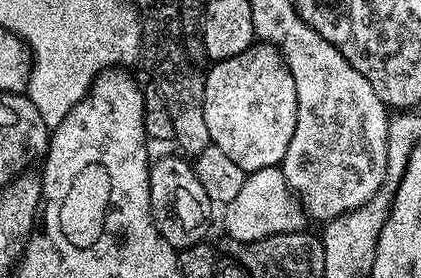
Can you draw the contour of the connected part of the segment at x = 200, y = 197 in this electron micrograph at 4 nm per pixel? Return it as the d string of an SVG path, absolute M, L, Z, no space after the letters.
M166 155L158 160L155 158L151 162L150 216L154 219L158 236L168 241L170 247L181 249L201 243L207 238L206 226L210 223L212 204L193 166L185 158L174 155Z

